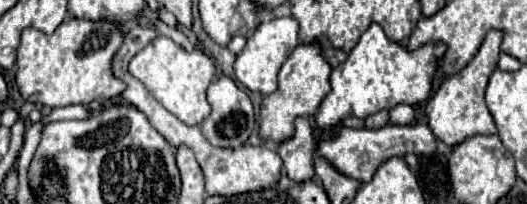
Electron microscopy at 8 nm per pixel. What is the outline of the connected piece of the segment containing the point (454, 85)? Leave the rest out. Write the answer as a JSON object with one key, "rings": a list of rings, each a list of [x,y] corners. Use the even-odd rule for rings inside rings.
{"rings":[[[491,30],[485,36],[485,40],[483,40],[479,52],[475,54],[475,58],[461,72],[447,78],[439,86],[435,96],[429,100],[429,104],[425,108],[427,118],[429,118],[429,128],[433,130],[433,134],[441,142],[445,142],[449,146],[455,146],[455,144],[461,144],[463,140],[467,140],[471,136],[477,136],[477,134],[491,136],[491,134],[497,132],[495,122],[493,122],[493,118],[487,110],[487,104],[485,104],[485,88],[487,88],[489,76],[497,68],[497,58],[499,58],[499,52],[501,52],[501,40],[503,40],[503,34],[499,30]]]}

